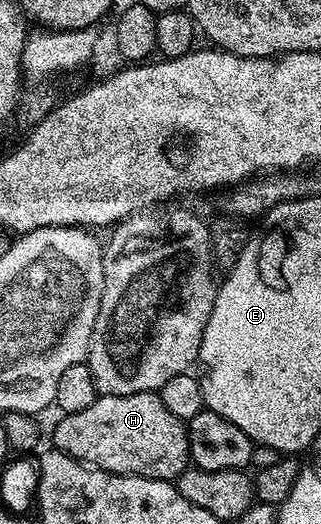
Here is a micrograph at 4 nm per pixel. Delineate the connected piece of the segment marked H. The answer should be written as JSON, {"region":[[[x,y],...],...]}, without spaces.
{"region":[[[161,393],[104,394],[88,404],[84,413],[63,415],[60,420],[54,430],[55,449],[100,470],[177,480],[191,465],[187,423],[164,408]]]}

